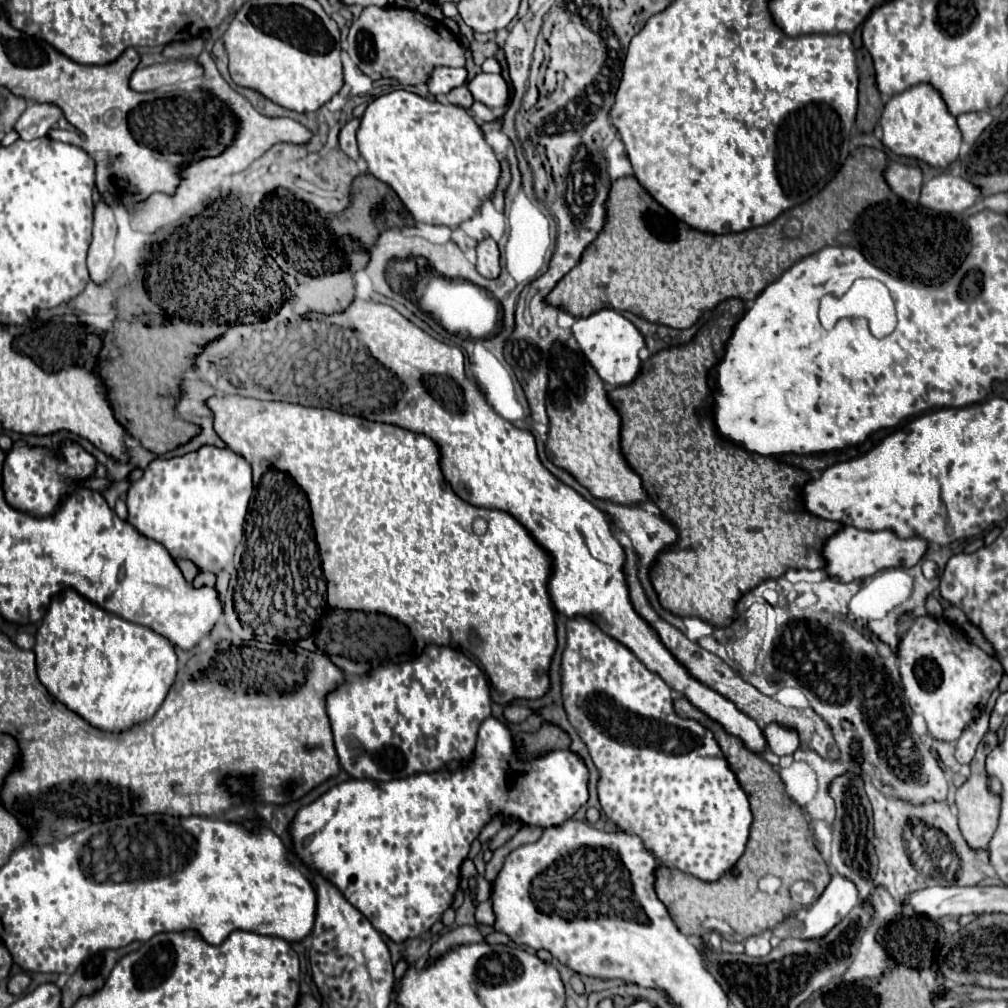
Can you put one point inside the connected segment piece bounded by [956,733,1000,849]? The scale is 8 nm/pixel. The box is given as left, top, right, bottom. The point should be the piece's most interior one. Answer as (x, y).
(979, 807)

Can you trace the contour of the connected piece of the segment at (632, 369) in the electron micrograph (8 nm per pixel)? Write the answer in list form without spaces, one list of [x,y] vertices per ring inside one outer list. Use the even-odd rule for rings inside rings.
[[[600,309],[588,317],[578,317],[572,325],[572,335],[602,381],[610,383],[612,387],[634,381],[634,375],[640,371],[638,351],[644,347],[644,337],[624,315],[614,309]]]

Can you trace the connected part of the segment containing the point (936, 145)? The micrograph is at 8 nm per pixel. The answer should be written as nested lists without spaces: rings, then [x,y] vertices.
[[[928,83],[914,85],[904,93],[890,97],[890,101],[884,105],[880,125],[884,129],[884,147],[896,155],[920,159],[936,169],[946,169],[958,157],[962,135],[958,131],[956,117],[950,115],[940,93]]]

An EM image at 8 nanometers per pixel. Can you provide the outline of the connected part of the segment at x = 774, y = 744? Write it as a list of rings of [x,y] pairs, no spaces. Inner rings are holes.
[[[770,723],[764,729],[766,741],[768,741],[768,749],[776,755],[792,755],[798,747],[800,747],[800,737],[794,729],[782,727],[778,723]]]

